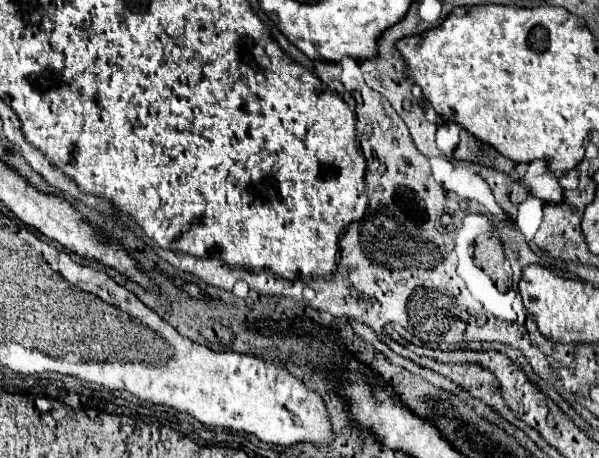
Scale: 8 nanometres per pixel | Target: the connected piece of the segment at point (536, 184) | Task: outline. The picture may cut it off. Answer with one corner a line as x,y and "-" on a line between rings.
535,161
527,167
523,183
527,185
531,195
539,197
545,203
559,203
563,199
563,191
557,183
557,177
541,161

